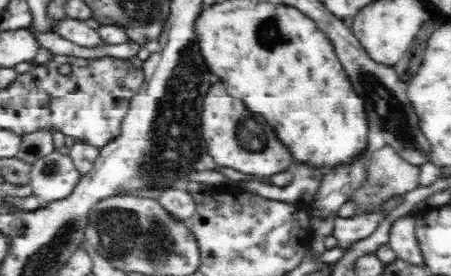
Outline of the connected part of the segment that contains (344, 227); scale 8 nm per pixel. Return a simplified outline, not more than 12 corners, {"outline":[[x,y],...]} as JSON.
{"outline":[[386,198],[375,210],[344,218],[337,216],[333,234],[337,247],[348,249],[370,237],[404,200]]}

